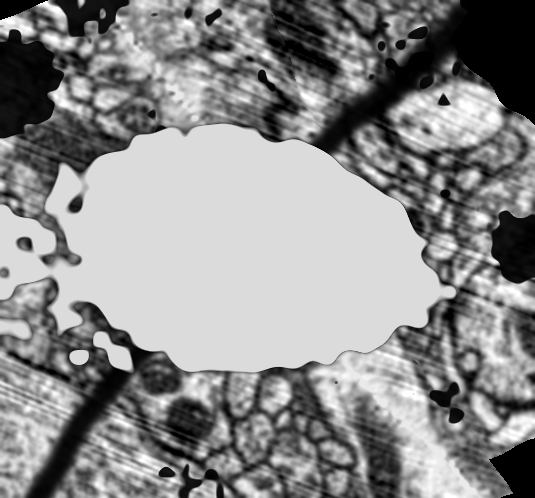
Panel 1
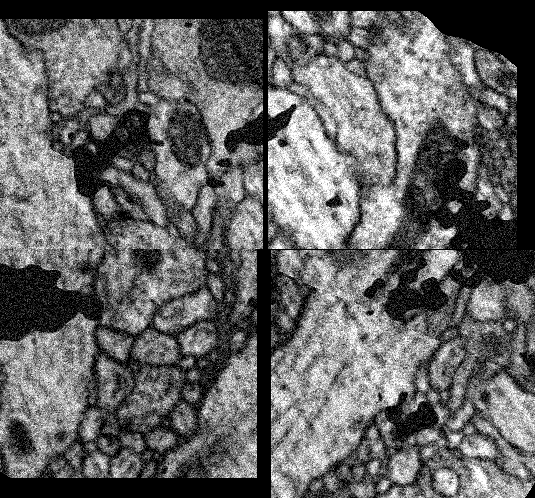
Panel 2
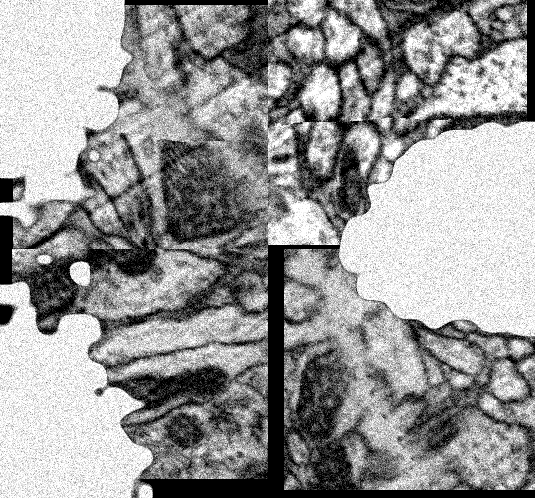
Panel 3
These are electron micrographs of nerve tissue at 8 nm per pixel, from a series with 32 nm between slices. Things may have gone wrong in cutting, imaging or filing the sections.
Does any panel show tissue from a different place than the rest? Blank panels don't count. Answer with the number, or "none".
3

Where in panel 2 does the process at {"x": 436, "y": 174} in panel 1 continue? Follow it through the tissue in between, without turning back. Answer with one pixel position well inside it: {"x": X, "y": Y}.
{"x": 458, "y": 421}

